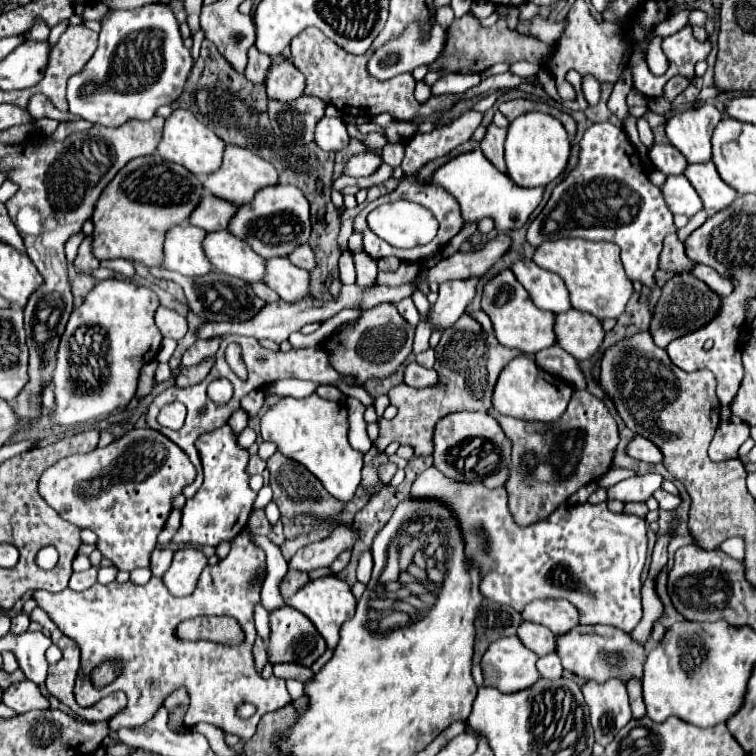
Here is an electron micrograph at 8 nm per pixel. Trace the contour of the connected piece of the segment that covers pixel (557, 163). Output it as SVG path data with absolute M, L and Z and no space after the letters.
M543 112L521 114L511 122L507 130L507 140L505 140L507 174L513 178L517 186L523 188L547 186L549 182L559 178L561 172L567 168L569 152L571 152L571 140L567 136L567 130L551 114Z

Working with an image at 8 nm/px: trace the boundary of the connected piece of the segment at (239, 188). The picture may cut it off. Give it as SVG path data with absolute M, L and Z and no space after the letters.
M229 144L227 150L225 150L225 158L223 158L223 166L221 170L217 170L215 174L209 174L207 178L203 178L203 186L207 192L211 192L213 196L217 198L223 198L223 200L229 200L237 206L243 206L243 204L249 204L253 200L253 196L265 188L265 186L275 186L279 184L279 178L277 178L277 170L265 162L263 158L259 158L257 154L245 150L245 148L239 148L239 146L233 146Z

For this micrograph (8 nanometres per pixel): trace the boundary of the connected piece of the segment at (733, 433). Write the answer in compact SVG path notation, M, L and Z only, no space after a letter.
M721 422L715 436L713 436L713 442L709 446L709 458L713 462L723 462L723 460L735 458L739 446L749 436L751 436L751 424L749 422L739 422L739 424Z

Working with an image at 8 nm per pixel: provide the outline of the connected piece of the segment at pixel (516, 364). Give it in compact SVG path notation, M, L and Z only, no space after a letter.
M521 354L501 372L493 392L493 406L503 416L513 416L529 422L555 422L567 410L571 394L573 388L567 382L553 374L545 374L545 370L541 370L533 358Z

